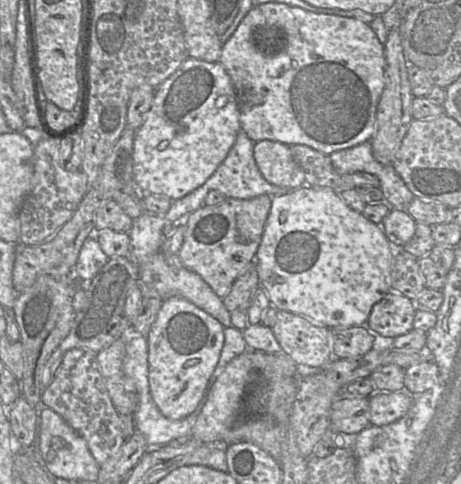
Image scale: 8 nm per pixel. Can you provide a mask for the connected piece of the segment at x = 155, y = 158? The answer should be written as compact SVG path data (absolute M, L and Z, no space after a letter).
M188 57L154 91L144 122L136 130L133 178L144 194L179 200L202 186L224 161L241 130L236 89L220 62Z

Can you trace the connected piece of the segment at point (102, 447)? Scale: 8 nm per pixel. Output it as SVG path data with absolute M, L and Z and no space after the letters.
M88 348L65 352L51 383L41 393L40 402L59 414L86 441L98 465L116 453L126 440L119 414L101 375L97 353Z

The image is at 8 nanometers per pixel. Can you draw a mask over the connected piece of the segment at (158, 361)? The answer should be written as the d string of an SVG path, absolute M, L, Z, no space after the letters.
M181 296L163 300L146 337L149 391L165 417L181 420L196 409L219 361L224 328L217 319Z

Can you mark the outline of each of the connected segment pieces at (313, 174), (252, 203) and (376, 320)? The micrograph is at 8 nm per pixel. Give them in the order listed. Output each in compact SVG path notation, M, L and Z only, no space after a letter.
M290 145L294 159L305 174L305 182L311 187L329 187L340 193L359 186L379 187L376 175L356 172L351 174L338 173L329 155L323 154L304 145Z
M260 195L249 200L225 198L215 206L203 205L190 214L184 241L178 252L183 267L198 274L223 299L239 274L255 260L272 198Z
M390 291L373 306L367 325L381 337L396 338L413 329L416 310L414 301Z

